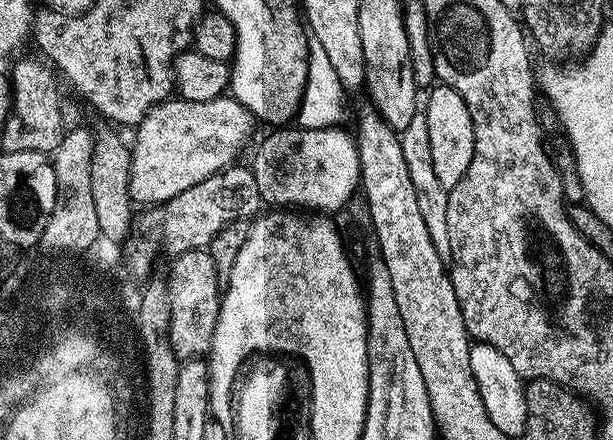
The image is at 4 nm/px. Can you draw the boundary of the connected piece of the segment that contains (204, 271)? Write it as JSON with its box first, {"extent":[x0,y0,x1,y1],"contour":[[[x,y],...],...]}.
{"extent":[167,249,223,360],"contour":[[[204,249],[188,250],[176,255],[172,261],[173,267],[167,271],[171,304],[170,346],[180,360],[208,355],[223,293],[222,279],[215,272],[215,260],[211,260],[208,249]]]}

